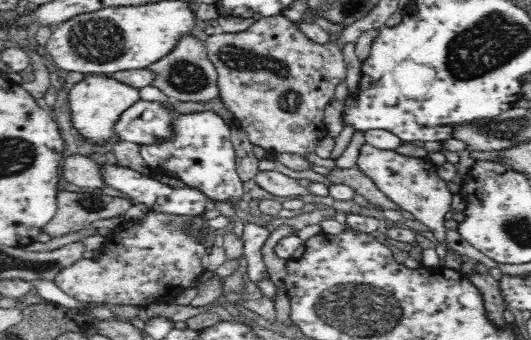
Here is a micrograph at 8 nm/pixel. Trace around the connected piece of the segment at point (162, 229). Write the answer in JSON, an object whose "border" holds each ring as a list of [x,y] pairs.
{"border":[[[149,210],[145,218],[139,221],[125,221],[107,232],[98,258],[81,258],[79,261],[65,266],[54,277],[57,287],[65,294],[88,302],[91,305],[136,305],[146,306],[150,303],[171,302],[189,287],[198,285],[198,278],[206,269],[203,267],[203,255],[206,247],[197,242],[189,234],[187,226],[194,222],[196,216],[167,214]]]}

